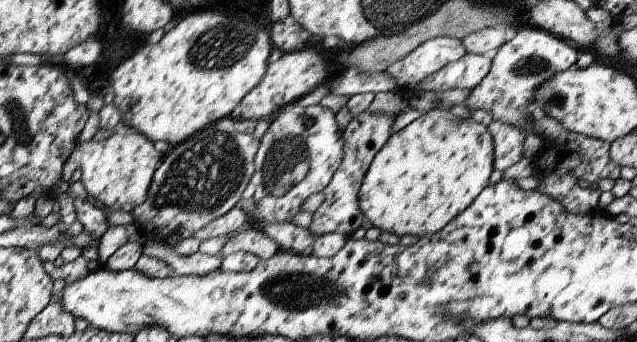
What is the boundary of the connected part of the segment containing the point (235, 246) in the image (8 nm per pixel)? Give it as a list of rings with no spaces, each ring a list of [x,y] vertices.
[[[244,229],[234,238],[230,238],[221,249],[220,255],[226,257],[236,252],[256,254],[259,260],[268,260],[280,250],[280,244],[258,229]]]

